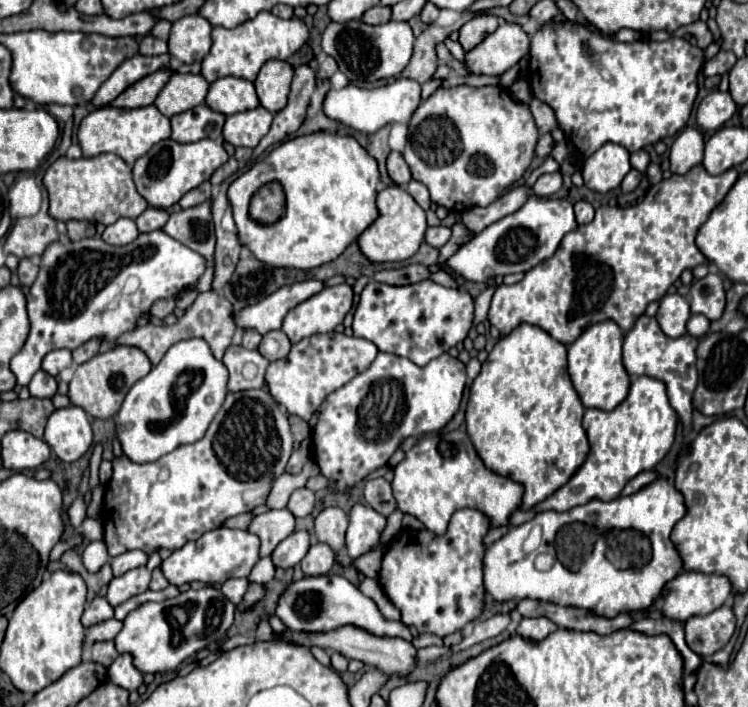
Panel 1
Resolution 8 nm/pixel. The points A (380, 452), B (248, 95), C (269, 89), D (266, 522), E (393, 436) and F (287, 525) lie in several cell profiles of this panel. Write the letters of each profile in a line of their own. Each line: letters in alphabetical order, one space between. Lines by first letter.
A E
B
C
D F

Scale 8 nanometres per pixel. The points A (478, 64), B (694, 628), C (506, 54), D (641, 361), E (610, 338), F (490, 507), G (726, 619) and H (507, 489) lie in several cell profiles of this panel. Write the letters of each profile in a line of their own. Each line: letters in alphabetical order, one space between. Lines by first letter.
A C
B G
D
E
F H

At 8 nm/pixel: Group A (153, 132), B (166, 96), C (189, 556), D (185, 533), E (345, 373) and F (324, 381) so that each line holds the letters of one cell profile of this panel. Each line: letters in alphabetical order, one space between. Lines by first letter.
A
B
C
D
E F

